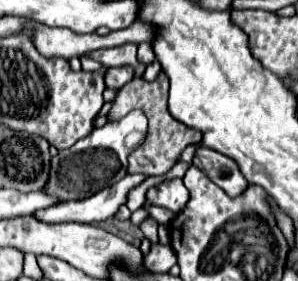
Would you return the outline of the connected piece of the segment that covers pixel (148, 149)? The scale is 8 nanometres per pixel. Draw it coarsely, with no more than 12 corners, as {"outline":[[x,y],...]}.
{"outline":[[168,77],[132,79],[108,121],[134,109],[148,117],[148,143],[130,153],[128,173],[164,175],[198,129],[168,113]]}

